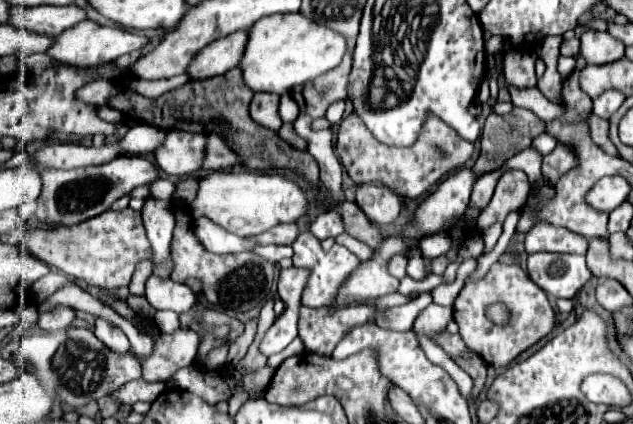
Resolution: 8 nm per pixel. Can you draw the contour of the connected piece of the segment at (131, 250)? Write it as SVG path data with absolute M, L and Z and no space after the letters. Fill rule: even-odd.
M125 208L121 212L107 210L77 226L59 228L27 228L21 242L33 256L47 262L49 266L65 272L67 276L85 282L87 286L113 292L129 286L135 266L143 260L151 260L153 250L145 234L141 212Z

